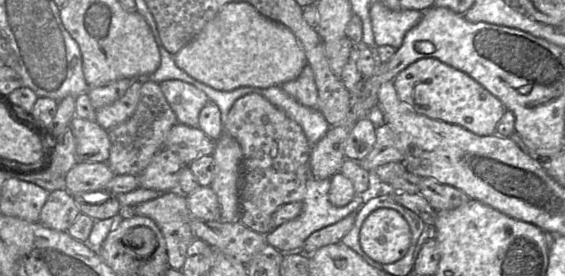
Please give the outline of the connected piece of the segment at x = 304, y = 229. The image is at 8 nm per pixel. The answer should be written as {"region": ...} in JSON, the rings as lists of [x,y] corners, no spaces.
{"region":[[[308,169],[306,192],[302,200],[303,206],[300,215],[293,220],[290,220],[273,229],[271,232],[265,235],[265,241],[268,245],[271,245],[284,254],[301,250],[304,242],[313,232],[329,225],[335,224],[353,212],[358,212],[359,208],[364,204],[366,196],[356,194],[354,199],[346,206],[336,207],[330,203],[328,198],[330,180],[331,179],[329,178],[316,180],[310,175]]]}

